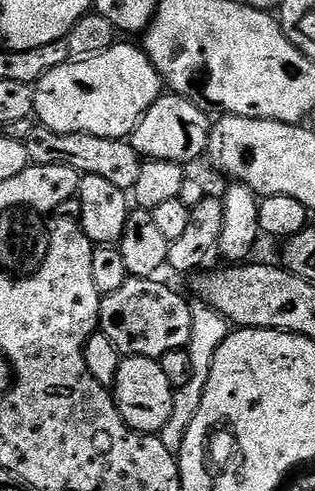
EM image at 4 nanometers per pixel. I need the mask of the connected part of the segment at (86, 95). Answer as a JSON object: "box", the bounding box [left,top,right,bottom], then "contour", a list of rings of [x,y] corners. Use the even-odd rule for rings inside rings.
{"box":[33,44,164,140],"contour":[[[115,44],[88,60],[52,68],[33,88],[34,113],[48,129],[126,140],[163,93],[164,83],[141,45]]]}

